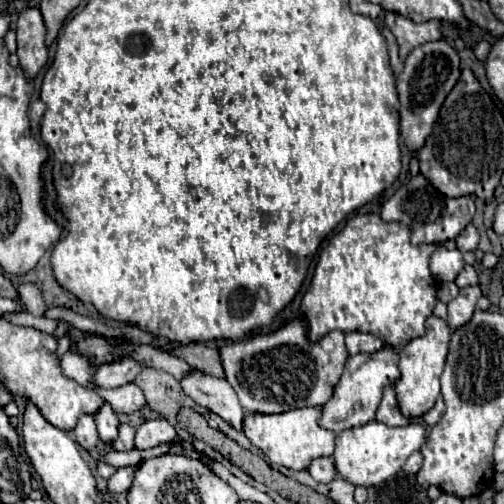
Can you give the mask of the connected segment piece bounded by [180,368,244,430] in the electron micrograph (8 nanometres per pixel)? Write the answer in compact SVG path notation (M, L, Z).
M192 368L180 380L180 386L196 404L218 414L228 424L232 424L236 430L242 428L244 408L240 406L236 392L230 388L230 384L224 378L216 378L202 370Z

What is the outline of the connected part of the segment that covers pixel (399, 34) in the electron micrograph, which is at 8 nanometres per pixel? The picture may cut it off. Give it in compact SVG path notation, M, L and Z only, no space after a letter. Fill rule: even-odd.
M386 12L384 24L396 36L402 60L406 60L406 56L418 44L442 38L442 22L440 20L428 20L426 24L416 24L408 16L402 16L402 14L396 14L396 12Z

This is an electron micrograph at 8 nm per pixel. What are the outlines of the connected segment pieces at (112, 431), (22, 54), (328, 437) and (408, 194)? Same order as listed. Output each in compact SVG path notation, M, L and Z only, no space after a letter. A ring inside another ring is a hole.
M104 402L100 406L100 410L94 414L94 418L96 418L98 432L100 432L100 440L110 444L118 436L118 420L116 420L116 414L112 412L110 404Z
M28 8L20 14L18 24L16 24L16 34L18 34L18 58L20 58L20 68L24 70L26 78L36 78L38 72L46 66L48 62L48 52L46 52L46 28L42 22L42 14L36 8Z
M296 408L280 414L248 412L244 416L244 434L258 450L262 450L268 456L270 462L282 464L292 470L304 470L308 468L312 458L332 456L334 450L336 434L318 426L320 414L322 414L320 408Z
M416 176L408 186L396 190L396 194L382 206L382 220L402 222L412 230L412 242L444 242L454 240L474 218L474 196L448 198L434 190L424 176Z

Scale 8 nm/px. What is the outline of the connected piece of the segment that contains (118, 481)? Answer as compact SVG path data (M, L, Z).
M134 466L130 468L118 468L116 474L108 480L108 490L112 494L120 494L120 492L128 492L130 484L132 484L132 478L134 478Z

